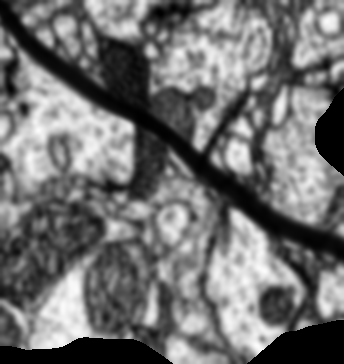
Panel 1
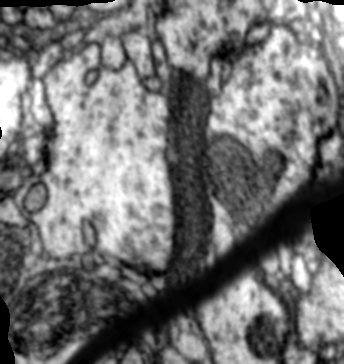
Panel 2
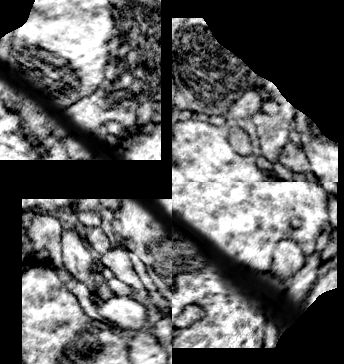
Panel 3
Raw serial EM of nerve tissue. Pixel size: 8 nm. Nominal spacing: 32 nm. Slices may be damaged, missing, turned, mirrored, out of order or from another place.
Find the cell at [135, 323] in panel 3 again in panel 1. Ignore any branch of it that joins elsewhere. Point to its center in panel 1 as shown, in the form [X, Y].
[239, 156]

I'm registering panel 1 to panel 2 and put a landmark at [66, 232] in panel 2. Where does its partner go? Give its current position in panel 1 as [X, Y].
[37, 157]

